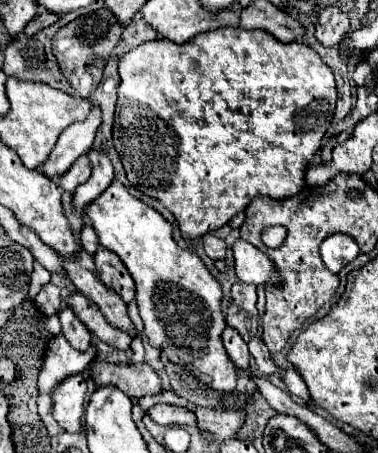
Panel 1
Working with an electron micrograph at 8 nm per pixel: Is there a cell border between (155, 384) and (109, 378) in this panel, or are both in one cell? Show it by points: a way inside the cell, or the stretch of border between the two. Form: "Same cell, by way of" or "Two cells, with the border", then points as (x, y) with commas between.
Same cell, by way of (142, 384)

